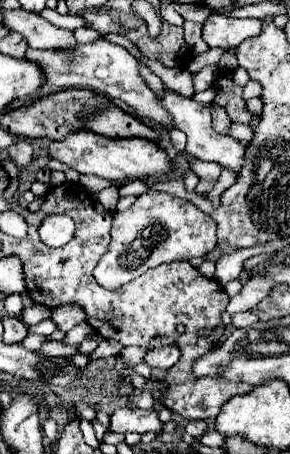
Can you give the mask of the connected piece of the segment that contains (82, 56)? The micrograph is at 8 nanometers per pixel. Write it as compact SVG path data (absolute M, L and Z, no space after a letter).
M98 39L88 45L80 45L74 51L54 51L28 48L28 59L40 59L42 69L46 71L48 85L60 85L60 87L80 87L90 89L94 93L102 93L110 99L122 99L130 107L134 107L142 117L150 117L164 125L166 129L172 129L170 115L156 103L156 97L152 89L144 83L144 79L138 73L138 59L130 55L124 47L108 43L106 39Z

